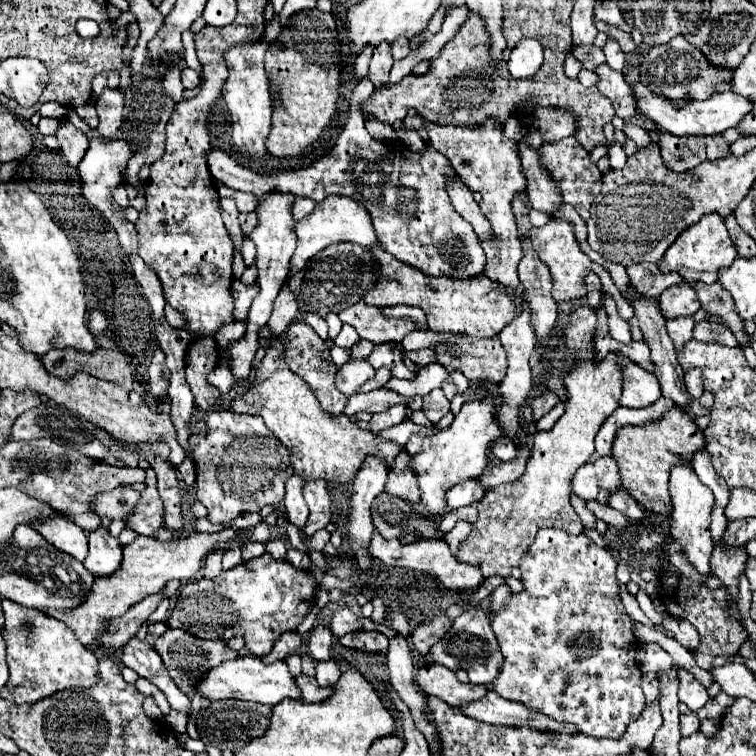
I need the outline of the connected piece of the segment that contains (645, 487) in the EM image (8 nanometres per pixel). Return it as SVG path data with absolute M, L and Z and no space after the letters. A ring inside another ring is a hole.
M674 407L662 421L650 421L650 425L624 425L614 437L612 457L618 463L622 487L648 511L668 515L670 495L668 495L668 475L670 467L680 461L690 461L692 453L702 449L706 439L696 427L694 419L682 409Z

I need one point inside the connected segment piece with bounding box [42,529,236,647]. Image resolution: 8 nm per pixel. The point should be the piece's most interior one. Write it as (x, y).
(147, 565)

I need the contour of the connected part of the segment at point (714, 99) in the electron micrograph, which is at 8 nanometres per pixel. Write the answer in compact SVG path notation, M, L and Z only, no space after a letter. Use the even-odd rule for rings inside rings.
M636 83L632 93L634 93L634 101L636 101L642 115L646 115L658 127L662 127L662 129L666 129L666 131L670 131L670 133L674 133L678 137L724 133L726 129L736 127L738 121L742 121L742 117L746 117L746 113L750 113L750 109L752 109L750 101L746 101L746 97L738 97L734 91L714 93L712 97L708 97L704 101L690 101L684 109L674 109L674 105L668 99L650 93L648 87L642 85L642 83Z

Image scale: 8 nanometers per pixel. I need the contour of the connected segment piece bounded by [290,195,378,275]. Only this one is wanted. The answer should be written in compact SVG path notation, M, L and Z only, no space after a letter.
M338 195L326 197L322 203L318 203L314 207L314 211L308 217L296 221L294 231L296 231L296 237L298 237L298 245L296 245L296 251L290 259L290 275L302 271L306 267L306 263L318 251L326 249L332 243L350 241L350 243L356 243L356 245L362 245L362 247L372 247L372 245L378 243L368 211L360 203L352 201L350 197L338 197Z

